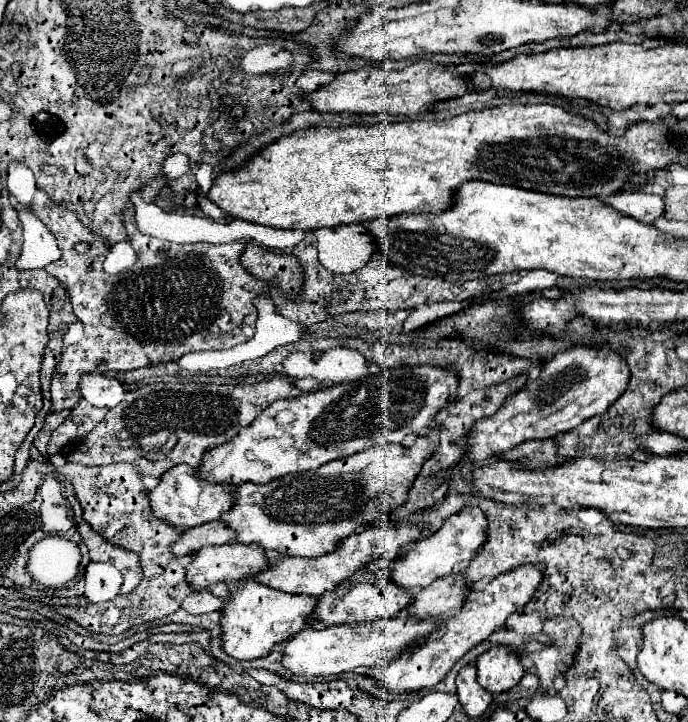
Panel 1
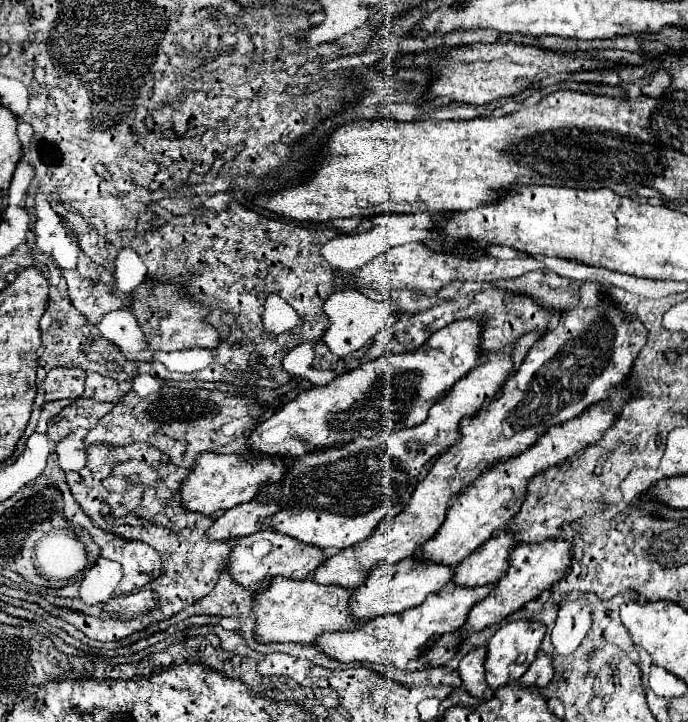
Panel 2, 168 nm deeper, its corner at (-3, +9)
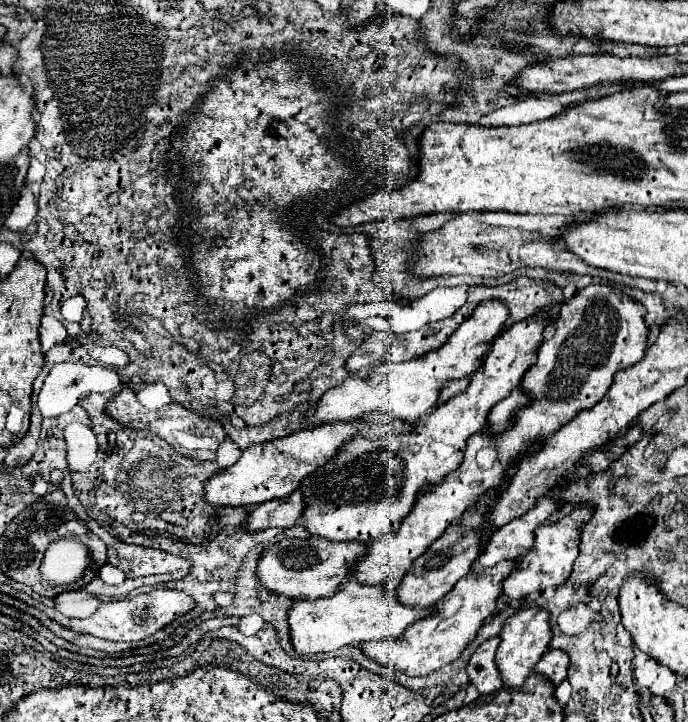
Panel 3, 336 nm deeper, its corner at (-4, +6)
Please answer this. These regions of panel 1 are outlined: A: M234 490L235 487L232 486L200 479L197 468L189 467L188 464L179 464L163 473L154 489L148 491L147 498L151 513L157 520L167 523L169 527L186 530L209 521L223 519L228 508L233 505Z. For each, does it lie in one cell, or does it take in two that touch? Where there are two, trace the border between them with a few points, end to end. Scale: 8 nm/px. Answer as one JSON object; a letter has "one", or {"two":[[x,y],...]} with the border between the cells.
{"A":"one"}

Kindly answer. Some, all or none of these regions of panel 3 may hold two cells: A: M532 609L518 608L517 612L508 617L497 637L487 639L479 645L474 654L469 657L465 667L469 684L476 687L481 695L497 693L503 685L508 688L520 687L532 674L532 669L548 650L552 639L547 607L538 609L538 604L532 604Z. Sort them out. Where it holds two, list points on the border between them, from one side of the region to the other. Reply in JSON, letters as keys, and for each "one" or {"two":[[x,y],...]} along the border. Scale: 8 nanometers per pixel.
{"A":{"two":[[499,635],[494,662],[503,684]]}}

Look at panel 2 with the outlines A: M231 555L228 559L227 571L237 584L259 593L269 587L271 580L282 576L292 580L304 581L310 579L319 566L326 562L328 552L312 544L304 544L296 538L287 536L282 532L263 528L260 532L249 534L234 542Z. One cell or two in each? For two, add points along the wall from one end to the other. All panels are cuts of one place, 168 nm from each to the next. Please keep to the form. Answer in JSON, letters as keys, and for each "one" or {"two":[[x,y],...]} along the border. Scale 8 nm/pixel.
{"A":"one"}

